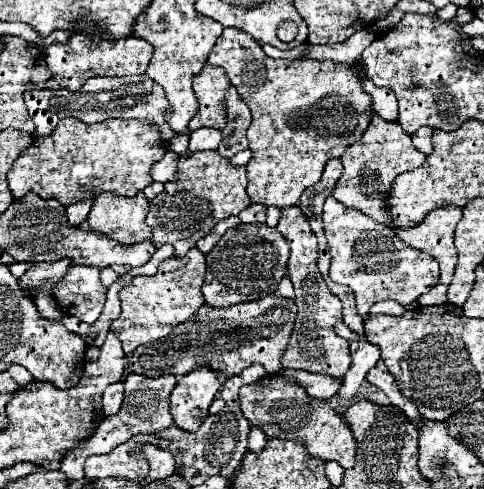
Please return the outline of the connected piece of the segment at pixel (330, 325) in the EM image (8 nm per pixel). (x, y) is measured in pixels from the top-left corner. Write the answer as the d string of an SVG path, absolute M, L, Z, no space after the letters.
M298 206L282 208L282 218L278 222L278 232L284 234L286 242L290 244L290 258L288 258L288 278L294 284L296 290L296 324L294 332L290 336L286 354L282 356L282 366L297 370L306 370L316 374L326 374L334 378L342 378L346 370L350 368L350 350L348 350L348 340L340 338L334 330L336 322L342 320L342 304L340 300L328 290L326 282L322 280L316 260L318 260L318 244L316 238L310 230L310 224L306 222L302 210Z

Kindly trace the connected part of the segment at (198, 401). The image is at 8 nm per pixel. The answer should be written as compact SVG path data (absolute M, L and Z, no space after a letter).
M200 366L198 370L180 376L170 394L174 424L182 430L196 432L208 416L208 408L220 392L220 386L220 378L216 378L216 372L208 366Z

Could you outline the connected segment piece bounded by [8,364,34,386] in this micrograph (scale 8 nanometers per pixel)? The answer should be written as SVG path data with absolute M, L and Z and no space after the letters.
M12 364L12 366L8 368L8 372L10 372L10 376L18 382L18 386L26 386L28 382L32 382L32 380L34 380L26 368L18 368L16 364Z

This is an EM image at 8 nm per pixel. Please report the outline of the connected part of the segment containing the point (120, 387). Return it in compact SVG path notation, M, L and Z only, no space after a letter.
M116 382L112 384L110 388L106 388L102 400L104 400L104 414L106 416L112 416L114 412L120 410L120 404L122 404L122 392L124 392L124 384L122 382Z

